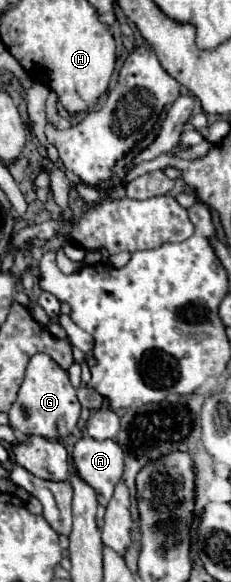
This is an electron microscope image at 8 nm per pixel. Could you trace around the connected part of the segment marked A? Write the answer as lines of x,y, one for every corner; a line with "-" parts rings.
82,437
72,451
76,475
96,491
98,503
104,507
112,499
114,487
122,477
122,457
124,453
112,439
96,441
92,437

